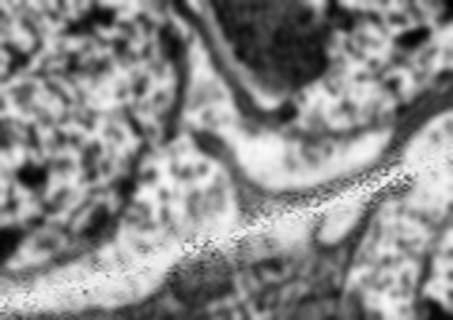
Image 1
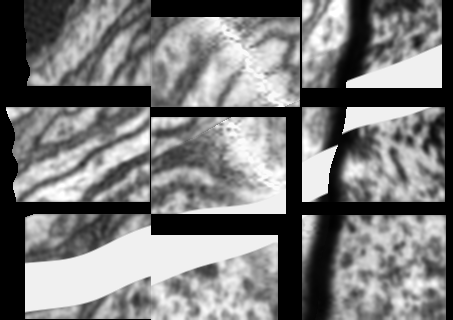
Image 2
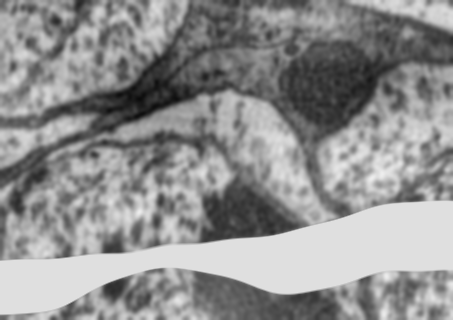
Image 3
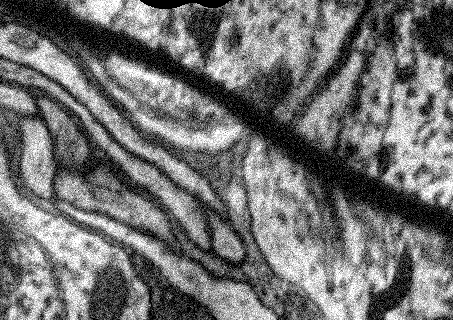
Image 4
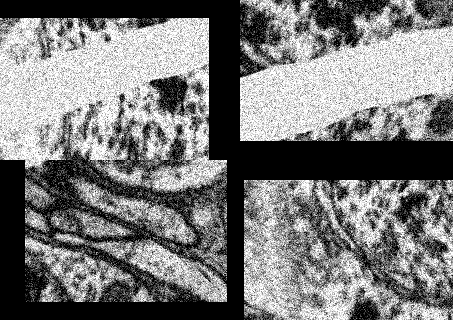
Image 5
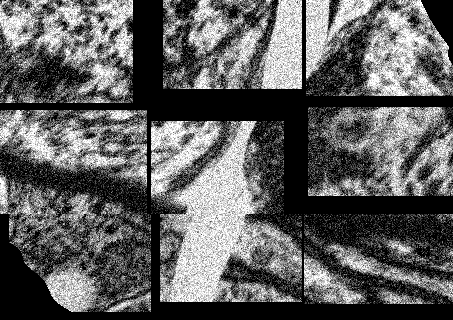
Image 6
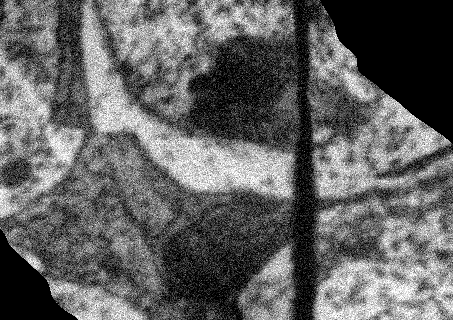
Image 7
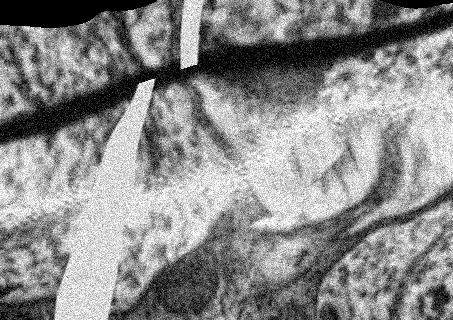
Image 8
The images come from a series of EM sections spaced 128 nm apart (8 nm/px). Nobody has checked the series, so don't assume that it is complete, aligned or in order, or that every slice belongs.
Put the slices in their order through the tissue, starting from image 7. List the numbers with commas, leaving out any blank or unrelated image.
7, 3, 8, 1, 6, 5, 4, 2

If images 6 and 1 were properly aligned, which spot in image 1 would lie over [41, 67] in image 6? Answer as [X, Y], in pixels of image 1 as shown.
[90, 242]

